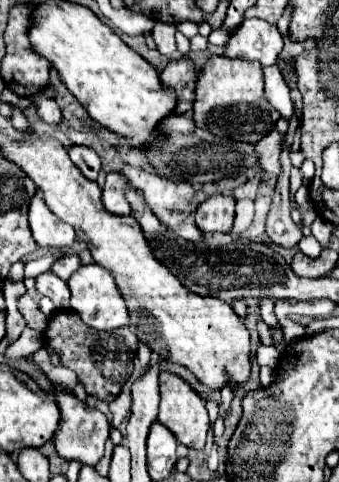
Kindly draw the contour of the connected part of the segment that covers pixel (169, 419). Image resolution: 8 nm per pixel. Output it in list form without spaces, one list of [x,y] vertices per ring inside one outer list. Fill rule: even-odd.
[[[162,373],[160,377],[160,413],[158,421],[168,427],[178,443],[190,447],[190,449],[202,449],[206,443],[208,433],[208,411],[204,401],[190,389],[188,383],[184,383],[180,377],[172,373]]]

